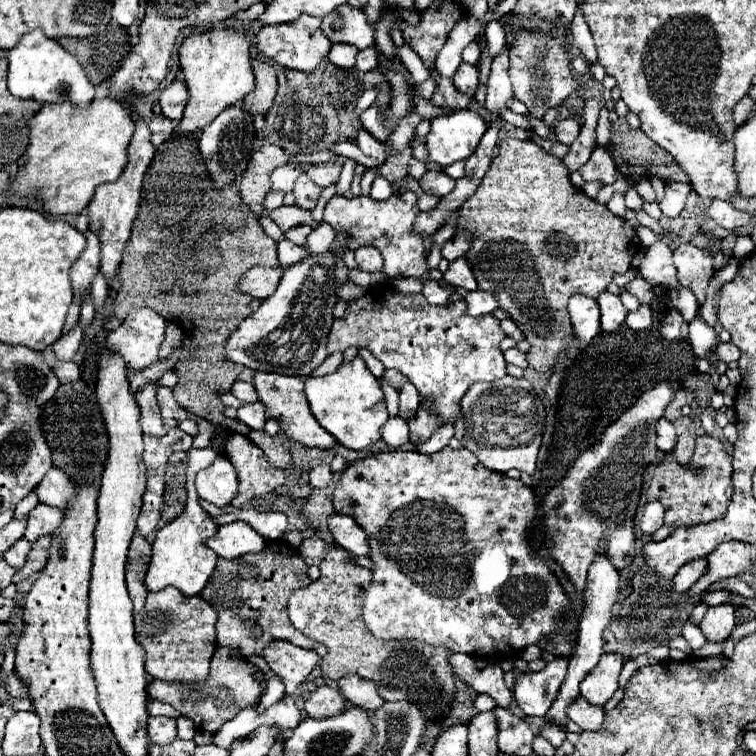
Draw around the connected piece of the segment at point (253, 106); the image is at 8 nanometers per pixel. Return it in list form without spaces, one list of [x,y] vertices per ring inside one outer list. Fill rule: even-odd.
[[[252,61],[252,69],[256,75],[256,89],[246,95],[246,99],[242,101],[242,109],[250,115],[266,115],[276,97],[276,73],[272,65],[264,61]]]

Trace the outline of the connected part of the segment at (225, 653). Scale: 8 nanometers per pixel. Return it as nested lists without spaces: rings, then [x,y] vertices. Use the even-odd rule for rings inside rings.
[[[216,647],[212,657],[210,673],[204,683],[166,683],[162,679],[152,679],[146,687],[148,697],[172,705],[180,715],[194,721],[198,729],[216,733],[224,721],[232,719],[240,709],[256,707],[260,697],[260,681],[252,677],[248,663],[242,659],[240,651],[230,647]]]

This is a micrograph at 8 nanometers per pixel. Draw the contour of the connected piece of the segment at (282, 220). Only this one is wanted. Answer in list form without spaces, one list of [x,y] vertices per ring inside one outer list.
[[[282,205],[282,207],[274,209],[272,213],[268,213],[268,217],[270,217],[282,231],[288,231],[290,227],[296,227],[296,225],[302,225],[302,223],[306,223],[306,225],[310,225],[310,227],[316,227],[316,225],[318,225],[316,221],[312,221],[310,211],[300,209],[300,207],[296,207],[296,205],[292,205],[292,207]]]

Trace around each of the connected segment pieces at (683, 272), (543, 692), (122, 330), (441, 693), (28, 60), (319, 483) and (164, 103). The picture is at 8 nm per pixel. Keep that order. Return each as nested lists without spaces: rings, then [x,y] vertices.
[[[680,245],[672,257],[678,269],[678,283],[696,295],[698,305],[704,305],[708,283],[716,273],[712,263],[714,253],[716,251],[702,251],[694,245]]]
[[[558,655],[542,671],[524,673],[518,679],[514,687],[514,699],[518,707],[524,711],[524,715],[538,715],[538,717],[546,715],[546,711],[550,709],[550,705],[558,695],[562,679],[566,677],[566,667],[568,659]]]
[[[140,307],[118,329],[108,333],[108,345],[124,357],[128,369],[140,371],[158,361],[166,326],[167,321],[159,313]]]
[[[310,537],[304,539],[300,545],[302,555],[312,555],[320,557],[320,577],[306,589],[298,589],[290,595],[288,599],[288,617],[292,625],[302,631],[306,637],[316,639],[328,647],[328,655],[322,659],[322,673],[328,679],[340,679],[346,673],[356,673],[362,675],[364,679],[372,679],[378,687],[378,693],[384,701],[400,701],[408,699],[416,705],[420,705],[428,719],[446,719],[452,711],[452,705],[456,703],[456,689],[454,689],[454,675],[452,667],[448,663],[448,657],[452,651],[448,647],[434,647],[426,643],[418,643],[412,639],[404,641],[382,641],[374,637],[370,631],[366,631],[366,625],[362,621],[362,601],[366,595],[366,589],[372,581],[372,571],[366,567],[360,567],[354,561],[354,555],[346,553],[342,547],[328,547],[322,539]]]
[[[40,29],[26,33],[10,51],[8,61],[8,89],[18,99],[32,99],[38,103],[70,101],[76,107],[86,107],[96,95],[94,85],[84,75],[84,69],[76,61],[76,57],[70,55],[64,47],[60,47],[58,41],[46,39]]]
[[[318,465],[310,471],[310,483],[318,489],[324,489],[328,487],[328,483],[334,479],[332,471],[330,471],[330,465]]]
[[[172,81],[162,93],[160,93],[160,107],[162,115],[166,115],[172,121],[180,121],[184,107],[188,101],[188,89],[182,81]]]

